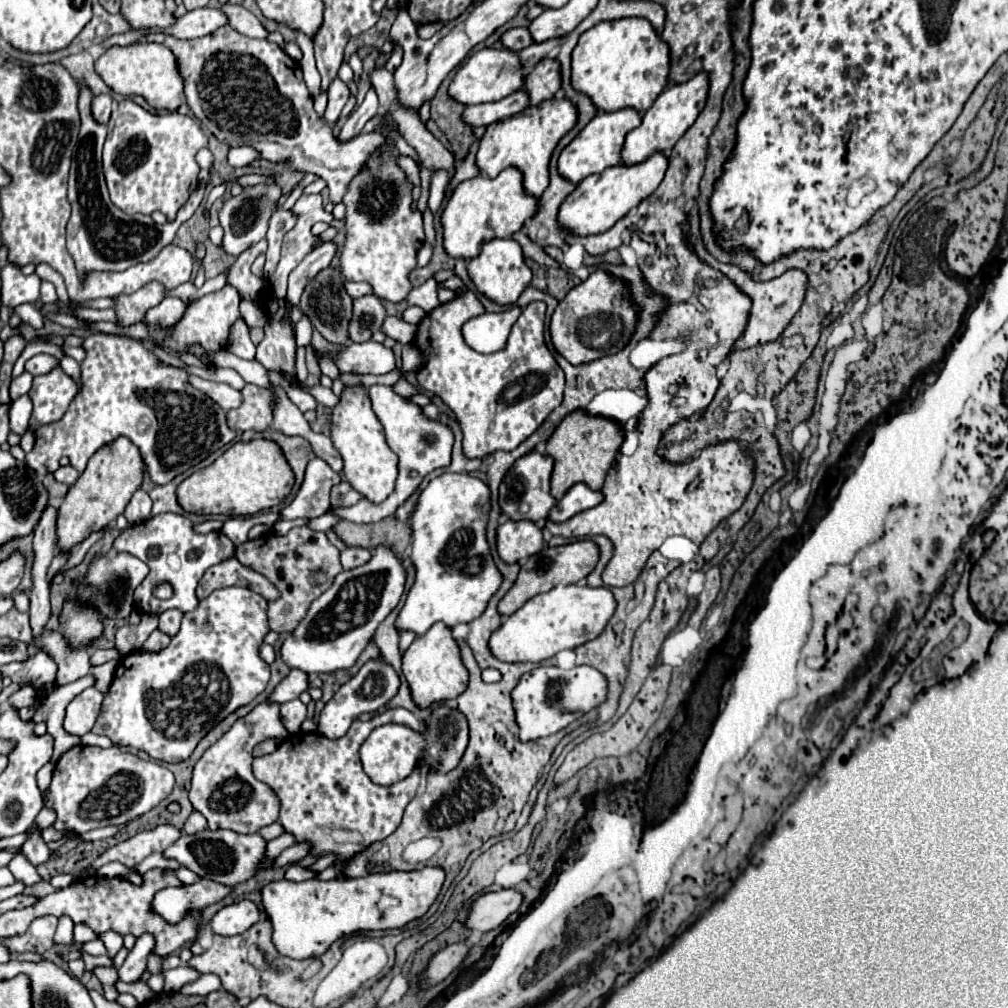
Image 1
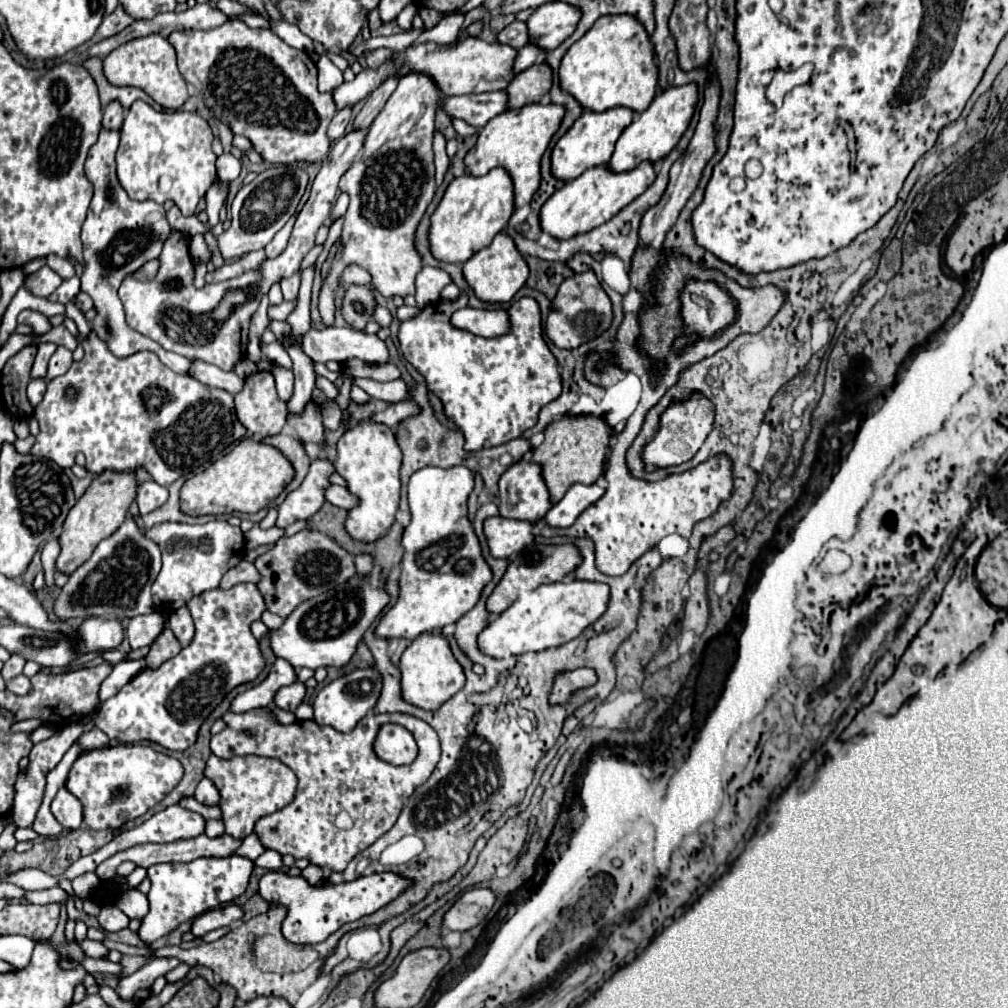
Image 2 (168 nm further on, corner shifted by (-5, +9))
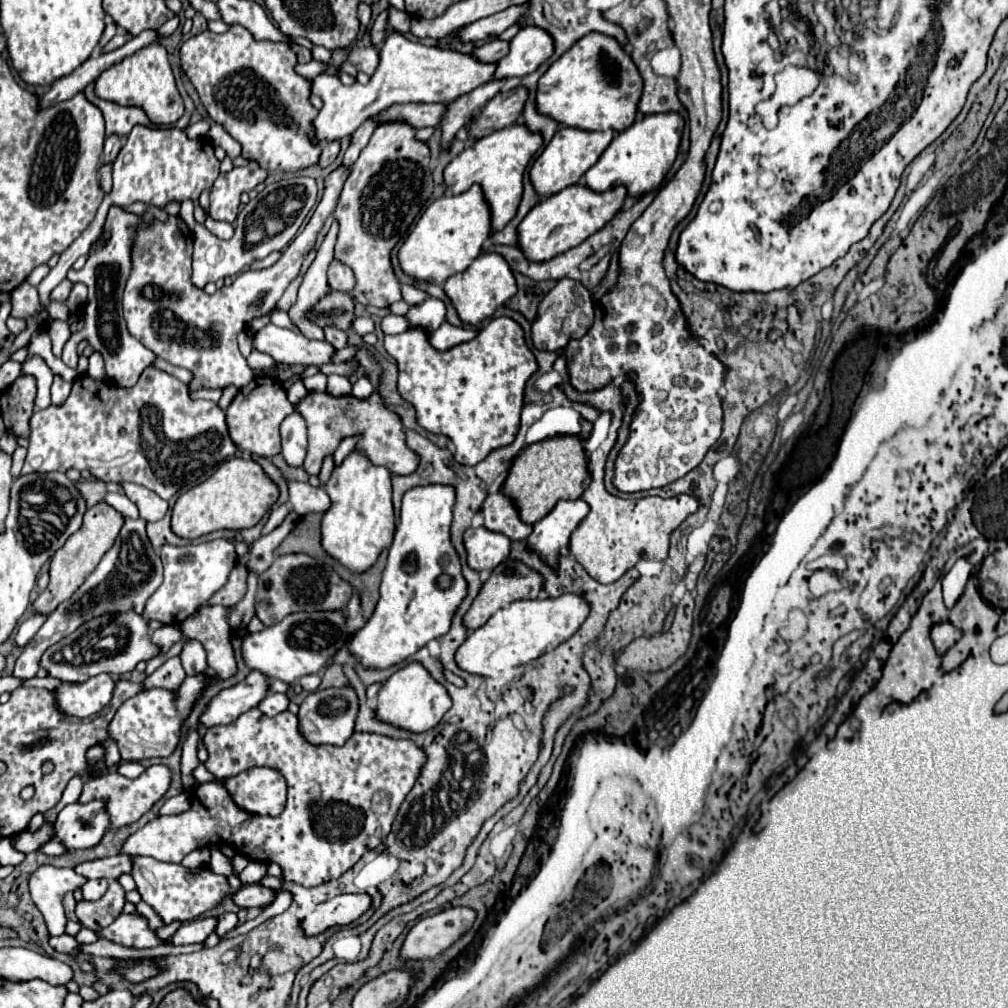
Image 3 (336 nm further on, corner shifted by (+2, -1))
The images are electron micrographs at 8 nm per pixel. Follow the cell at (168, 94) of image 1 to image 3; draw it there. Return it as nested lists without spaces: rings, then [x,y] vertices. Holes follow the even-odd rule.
[[[152,43],[134,55],[126,57],[122,63],[110,67],[96,79],[96,95],[100,99],[124,105],[140,107],[154,125],[172,125],[184,115],[184,103],[176,89],[174,75],[168,63],[168,53],[160,43]]]

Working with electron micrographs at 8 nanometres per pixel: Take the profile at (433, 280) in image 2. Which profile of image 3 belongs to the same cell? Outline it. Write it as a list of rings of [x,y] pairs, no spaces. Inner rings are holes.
[[[404,285],[404,287],[402,287],[402,299],[404,299],[408,305],[418,305],[418,303],[422,303],[426,297],[428,297],[428,295],[426,295],[424,291],[420,291],[418,287],[414,287],[414,285]]]

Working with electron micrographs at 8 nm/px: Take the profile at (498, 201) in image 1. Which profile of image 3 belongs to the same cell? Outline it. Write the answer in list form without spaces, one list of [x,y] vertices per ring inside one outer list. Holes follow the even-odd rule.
[[[478,185],[460,195],[442,195],[432,201],[418,219],[416,227],[398,251],[402,271],[416,281],[436,281],[442,285],[448,277],[464,271],[482,251],[482,243],[490,237],[490,209]]]

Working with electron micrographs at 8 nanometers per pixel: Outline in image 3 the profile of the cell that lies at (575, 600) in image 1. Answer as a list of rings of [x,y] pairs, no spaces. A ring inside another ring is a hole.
[[[566,593],[556,599],[534,599],[534,601],[514,601],[508,607],[496,611],[482,627],[474,629],[468,639],[458,647],[454,659],[460,669],[480,675],[494,677],[506,667],[516,667],[530,663],[532,659],[556,649],[560,643],[568,641],[578,627],[588,617],[588,603],[574,595]]]

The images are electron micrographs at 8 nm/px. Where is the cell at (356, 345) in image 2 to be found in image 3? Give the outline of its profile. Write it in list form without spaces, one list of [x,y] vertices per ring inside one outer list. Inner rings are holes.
[[[272,323],[254,335],[254,349],[268,353],[274,361],[286,365],[322,365],[330,363],[334,355],[334,347],[328,345],[328,341],[312,341]]]

